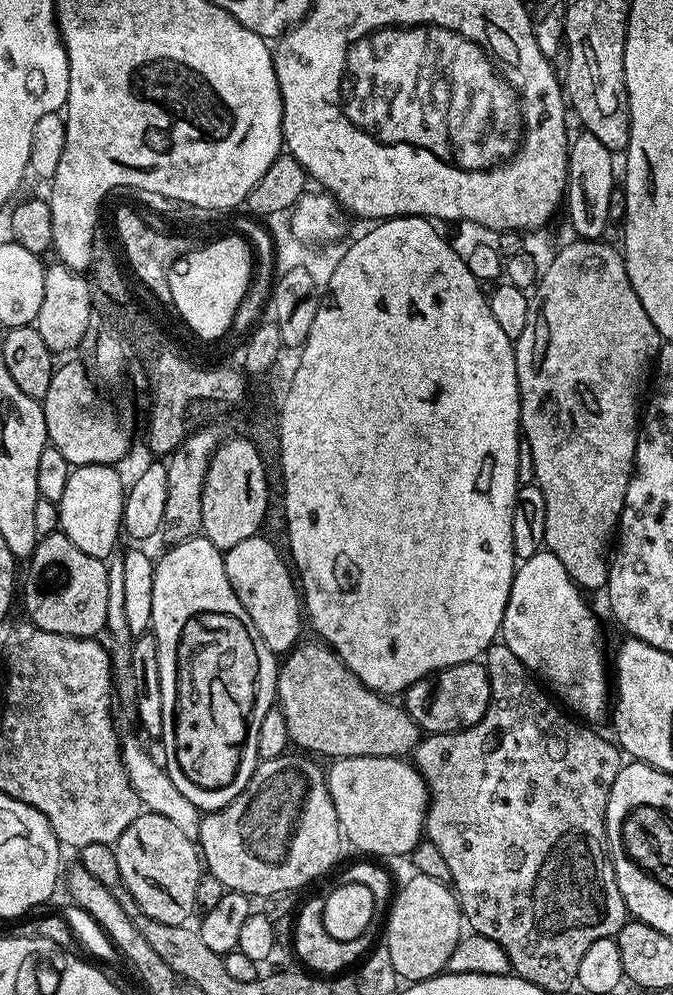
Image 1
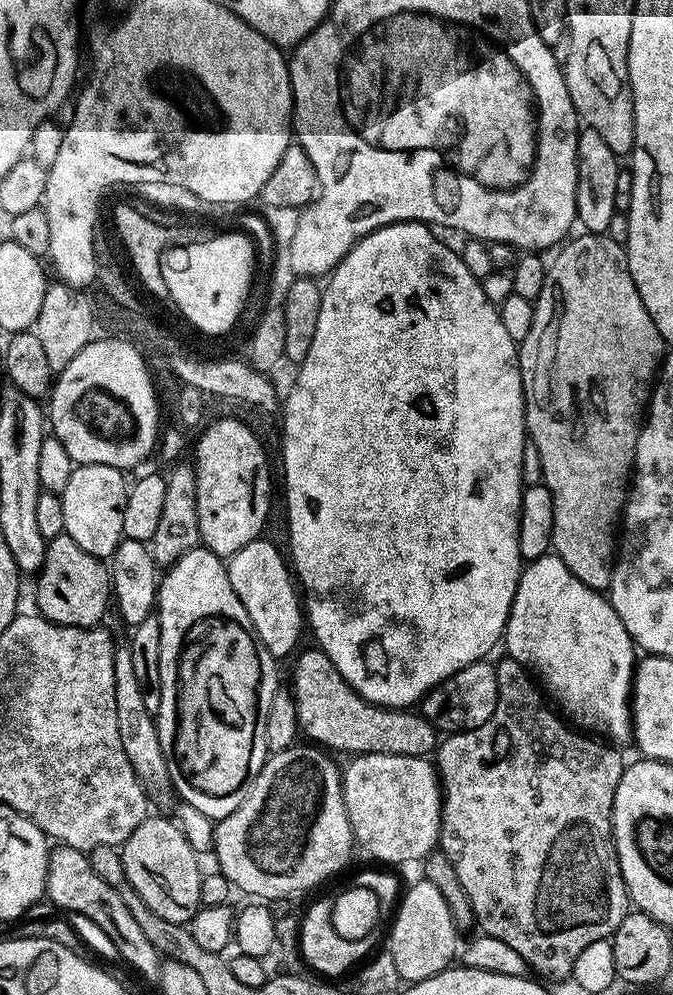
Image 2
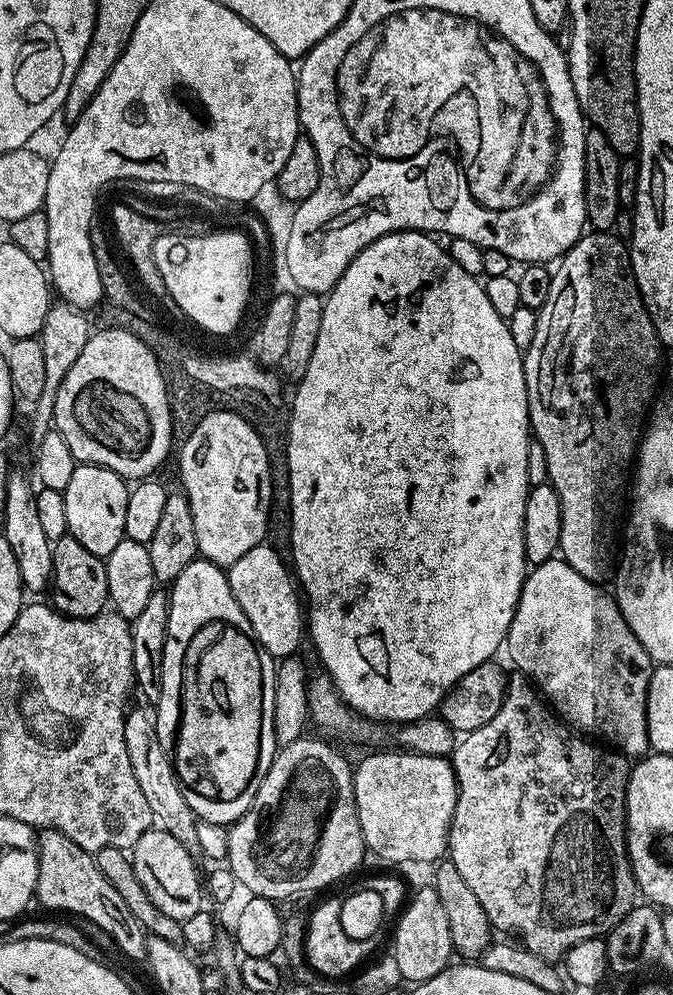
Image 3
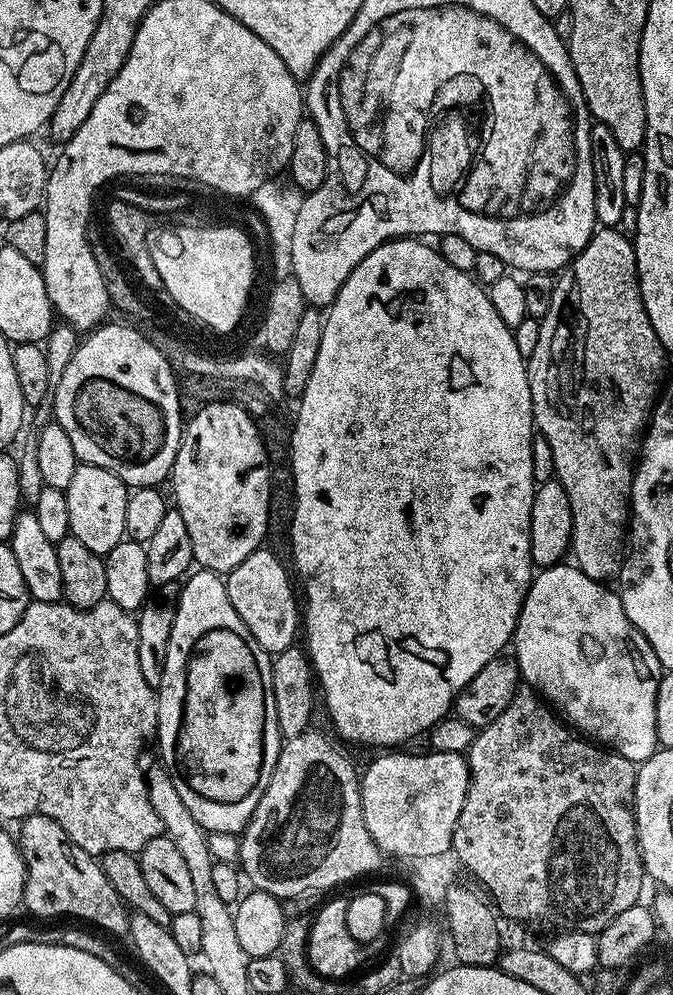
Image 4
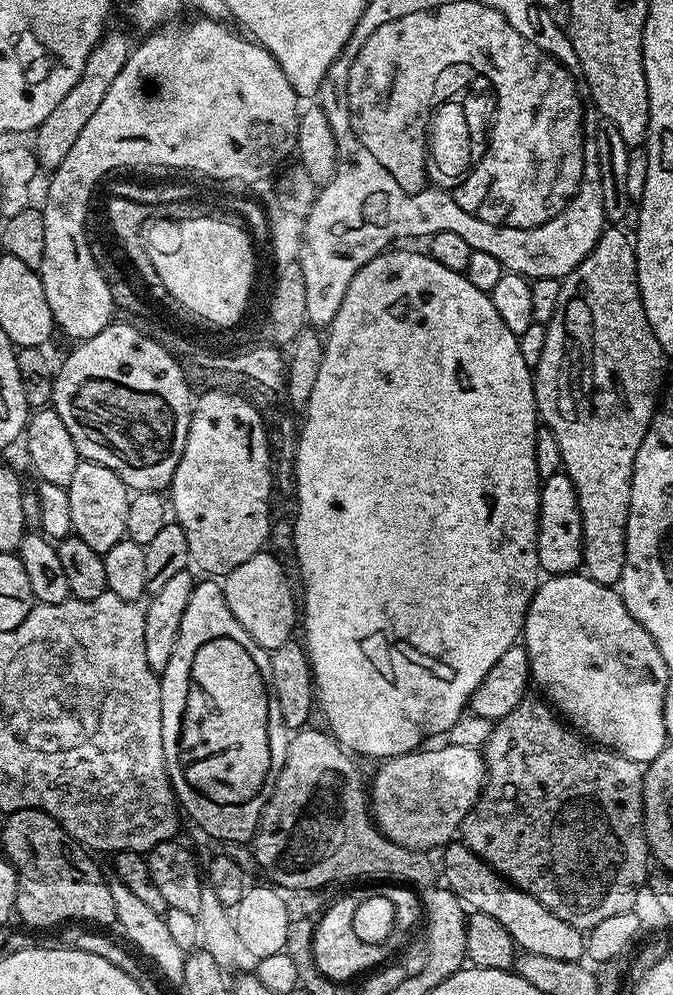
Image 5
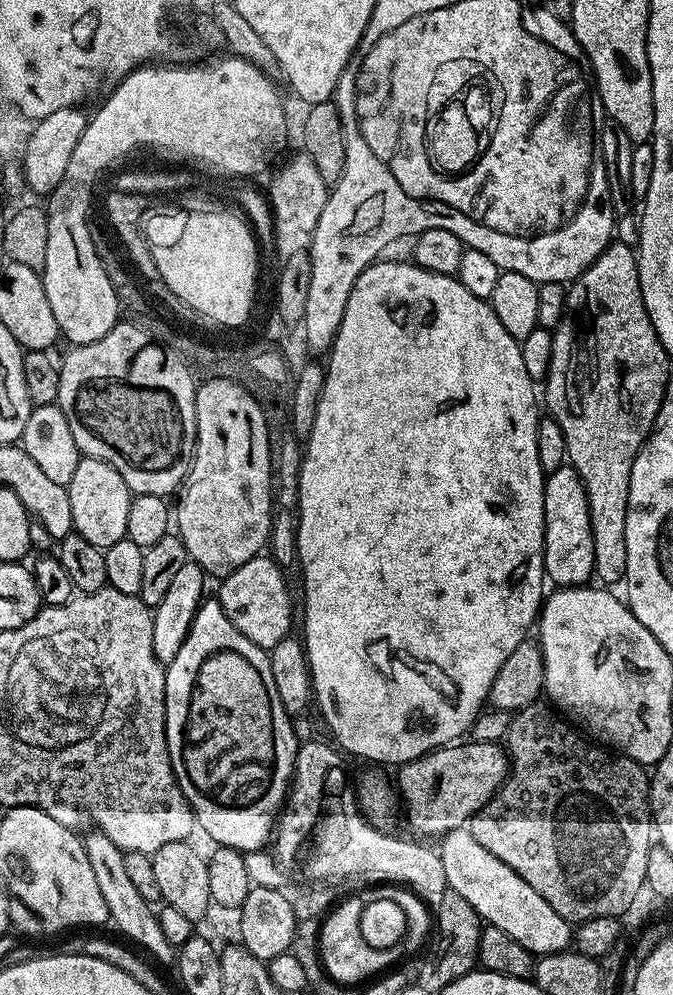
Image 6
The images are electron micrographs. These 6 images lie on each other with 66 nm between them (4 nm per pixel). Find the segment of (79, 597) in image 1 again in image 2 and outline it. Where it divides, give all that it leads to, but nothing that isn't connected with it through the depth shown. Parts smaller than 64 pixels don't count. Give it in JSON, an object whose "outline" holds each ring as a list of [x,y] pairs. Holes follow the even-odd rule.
{"outline":[[[62,535],[47,541],[44,550],[44,561],[40,567],[36,580],[36,608],[39,615],[46,617],[50,622],[62,626],[75,628],[94,628],[101,623],[104,611],[110,608],[110,568],[101,557],[86,554],[74,538]]]}

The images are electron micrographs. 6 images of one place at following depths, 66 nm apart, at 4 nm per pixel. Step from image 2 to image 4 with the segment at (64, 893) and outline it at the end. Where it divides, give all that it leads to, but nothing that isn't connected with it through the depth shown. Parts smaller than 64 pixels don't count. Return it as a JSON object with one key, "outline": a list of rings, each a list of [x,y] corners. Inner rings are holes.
{"outline":[[[27,816],[25,820],[19,821],[18,828],[20,852],[28,871],[22,904],[36,915],[33,917],[77,916],[80,919],[77,921],[97,924],[92,926],[105,928],[100,929],[105,933],[113,932],[122,938],[128,936],[130,909],[116,893],[114,886],[110,886],[97,857],[82,850],[82,846],[75,844],[70,834],[58,826],[58,822],[45,816]]]}

